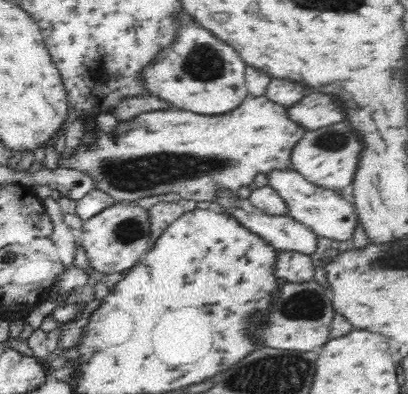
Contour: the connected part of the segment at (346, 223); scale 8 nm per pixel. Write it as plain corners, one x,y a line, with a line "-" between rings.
292,168
270,169
267,178
267,185
271,186
286,203
287,215
311,228
315,235
340,240
352,236
358,216
354,205
345,201
340,193
315,186

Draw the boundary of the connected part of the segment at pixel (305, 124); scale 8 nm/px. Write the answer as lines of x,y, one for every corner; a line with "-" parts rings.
310,94
286,108
288,120
300,124
305,131
318,130
330,124
342,121
342,112
334,108
334,102
328,96

